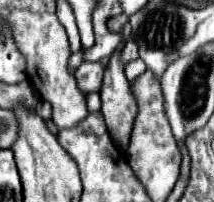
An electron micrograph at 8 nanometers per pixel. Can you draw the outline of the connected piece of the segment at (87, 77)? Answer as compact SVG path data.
M83 61L83 63L79 65L79 69L75 71L75 79L77 79L77 85L81 87L83 93L99 91L101 79L103 79L103 65L101 65L99 61L97 61L97 63Z

